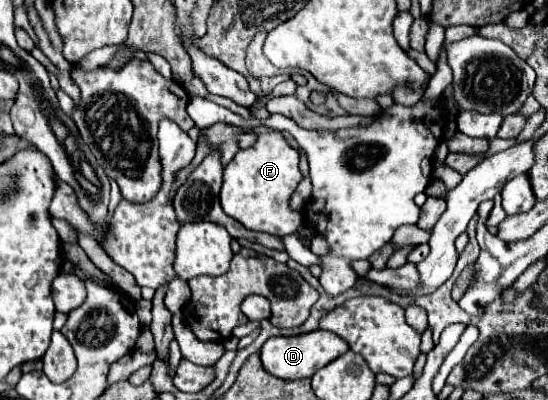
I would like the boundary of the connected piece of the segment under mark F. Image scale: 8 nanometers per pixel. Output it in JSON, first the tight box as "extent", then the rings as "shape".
{"extent":[219,132,303,236],"shape":[[[263,132],[259,134],[255,146],[239,150],[237,156],[225,166],[223,186],[219,194],[221,208],[227,216],[235,218],[249,230],[275,236],[295,234],[303,222],[303,216],[289,208],[289,198],[301,178],[299,150],[291,148],[287,142],[281,142],[281,132]]]}

